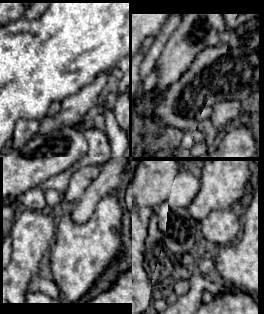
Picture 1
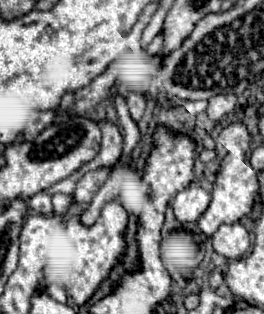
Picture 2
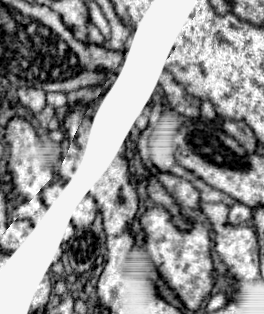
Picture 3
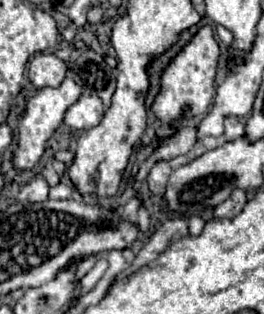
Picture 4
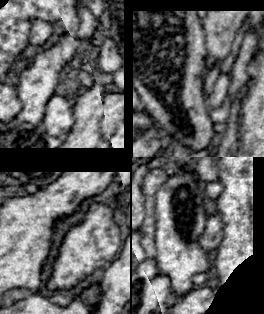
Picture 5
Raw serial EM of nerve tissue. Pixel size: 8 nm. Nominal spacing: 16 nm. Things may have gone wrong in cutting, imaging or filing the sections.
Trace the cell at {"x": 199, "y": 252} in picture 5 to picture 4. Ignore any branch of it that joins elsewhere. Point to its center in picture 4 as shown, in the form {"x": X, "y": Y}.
{"x": 198, "y": 184}

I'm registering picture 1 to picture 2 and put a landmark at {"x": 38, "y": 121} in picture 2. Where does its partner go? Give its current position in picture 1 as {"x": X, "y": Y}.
{"x": 25, "y": 130}

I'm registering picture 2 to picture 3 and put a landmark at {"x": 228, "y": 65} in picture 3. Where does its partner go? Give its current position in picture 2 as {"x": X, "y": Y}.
{"x": 40, "y": 60}

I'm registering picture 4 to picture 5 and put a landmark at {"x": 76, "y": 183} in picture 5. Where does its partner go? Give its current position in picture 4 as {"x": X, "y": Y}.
{"x": 128, "y": 103}

